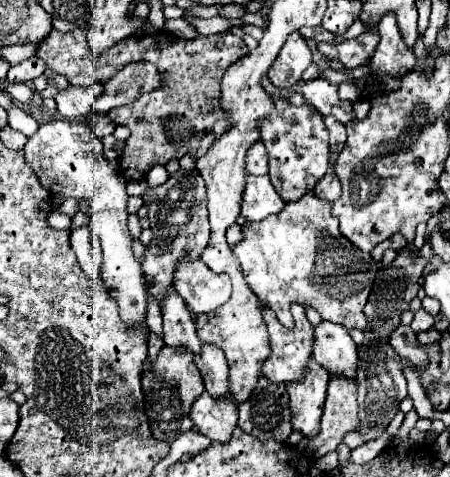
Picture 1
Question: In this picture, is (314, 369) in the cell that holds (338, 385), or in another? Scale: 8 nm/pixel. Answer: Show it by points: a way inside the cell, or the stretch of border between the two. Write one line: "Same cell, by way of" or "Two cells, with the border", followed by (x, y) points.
Two cells, with the border (309, 438), (314, 437), (319, 432), (320, 418), (323, 414), (327, 385), (331, 375)

